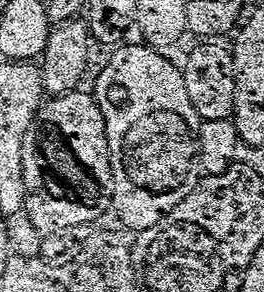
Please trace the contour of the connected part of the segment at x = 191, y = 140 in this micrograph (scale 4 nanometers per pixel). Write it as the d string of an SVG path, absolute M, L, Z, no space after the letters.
M141 47L141 49L128 49L128 50L127 49L128 48L125 48L123 51L120 51L120 52L125 51L125 53L118 54L117 57L114 58L113 61L110 62L109 65L105 67L104 74L102 74L100 77L100 82L98 82L96 85L96 88L94 88L94 94L95 94L95 97L97 98L97 100L99 101L102 115L105 116L106 131L108 132L109 147L111 149L112 165L113 165L113 171L115 173L115 180L116 180L116 200L114 202L115 208L118 210L118 213L119 213L119 209L120 209L121 215L124 216L125 223L128 224L130 228L132 228L129 230L152 231L152 230L155 230L152 228L154 228L155 225L158 224L159 221L162 220L163 217L167 215L167 213L174 212L176 208L178 208L177 210L179 210L181 208L181 206L183 206L185 204L185 202L187 202L188 198L191 197L193 193L197 192L197 190L199 190L201 188L200 180L202 180L204 177L204 159L206 160L206 157L204 154L204 152L205 152L204 142L202 140L202 122L201 122L200 116L198 115L198 111L194 107L194 103L190 99L190 91L188 90L188 88L186 87L186 83L184 82L184 73L181 72L181 70L179 70L179 71L176 70L175 67L172 66L170 62L168 62L171 60L169 60L169 58L167 56L165 56L165 54L157 53L156 50L149 49L147 47Z

